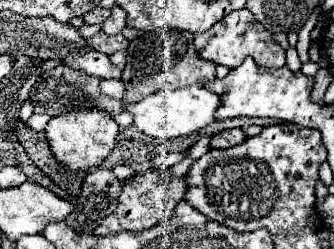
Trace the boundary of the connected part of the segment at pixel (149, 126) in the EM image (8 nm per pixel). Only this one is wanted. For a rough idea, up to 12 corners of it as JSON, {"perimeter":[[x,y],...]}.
{"perimeter":[[204,86],[160,90],[128,104],[138,132],[188,136],[214,120]]}

